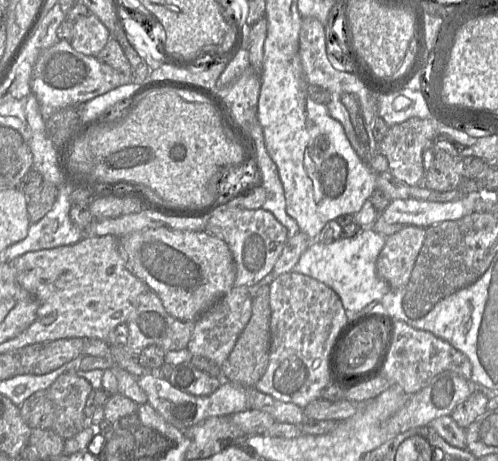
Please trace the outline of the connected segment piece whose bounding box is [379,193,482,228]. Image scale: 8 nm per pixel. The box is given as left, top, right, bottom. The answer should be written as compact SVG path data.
M469 193L452 202L428 202L414 198L391 200L379 216L388 224L427 228L473 213L475 203L481 195L482 193Z

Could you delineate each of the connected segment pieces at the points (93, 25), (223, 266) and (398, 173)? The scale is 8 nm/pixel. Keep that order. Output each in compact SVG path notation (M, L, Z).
M89 14L74 23L70 45L79 53L97 56L110 37L106 26L94 14Z
M152 228L119 238L127 268L161 300L165 310L181 321L193 321L233 287L236 268L227 244L207 231Z
M410 118L391 126L386 136L378 142L378 153L388 162L388 171L408 186L423 185L423 178L428 168L431 141L436 136L438 122L432 119Z

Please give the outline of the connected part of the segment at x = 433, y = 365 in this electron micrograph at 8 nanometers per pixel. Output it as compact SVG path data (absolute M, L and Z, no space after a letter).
M394 320L394 337L382 375L400 387L407 395L424 388L436 375L444 371L453 372L471 379L471 364L466 355L431 332L418 330L400 320Z

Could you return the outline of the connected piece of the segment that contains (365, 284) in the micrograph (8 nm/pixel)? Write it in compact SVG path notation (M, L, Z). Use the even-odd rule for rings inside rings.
M363 228L361 233L351 238L341 238L333 243L324 244L312 241L302 253L292 272L310 276L328 286L340 298L347 317L360 313L372 302L380 302L381 291L391 289L377 274L376 260L386 242L386 237L374 229Z

